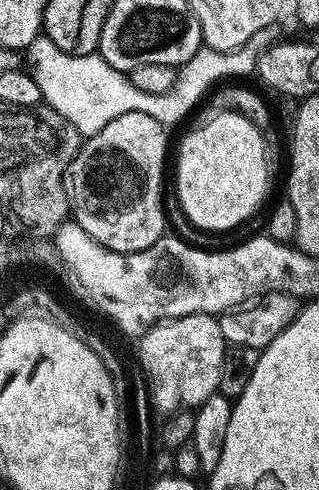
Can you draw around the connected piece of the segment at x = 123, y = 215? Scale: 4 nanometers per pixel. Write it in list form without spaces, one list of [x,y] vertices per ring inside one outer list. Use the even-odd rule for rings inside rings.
[[[126,112],[110,120],[94,135],[83,139],[80,150],[72,158],[66,171],[68,198],[76,198],[80,206],[80,227],[87,237],[101,242],[106,248],[116,246],[114,252],[133,254],[152,246],[166,234],[164,229],[164,202],[160,199],[160,185],[164,182],[164,157],[168,154],[166,127],[146,112]]]

